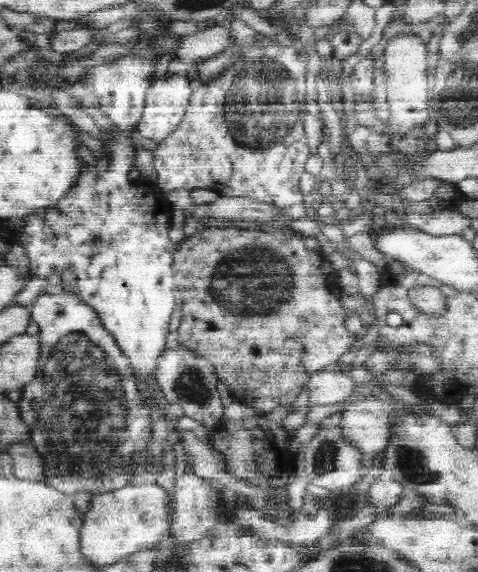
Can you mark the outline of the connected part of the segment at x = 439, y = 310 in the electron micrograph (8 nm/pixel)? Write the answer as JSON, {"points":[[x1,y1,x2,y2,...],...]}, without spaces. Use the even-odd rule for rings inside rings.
{"points":[[413,286,408,290,408,297,417,313,425,315,427,320,448,313,450,302,442,290,433,286]]}

